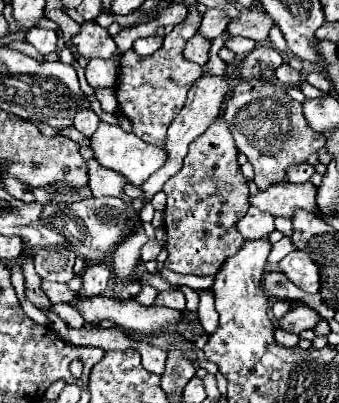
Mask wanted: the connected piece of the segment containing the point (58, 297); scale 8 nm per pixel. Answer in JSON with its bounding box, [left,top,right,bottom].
[43,280,79,304]

